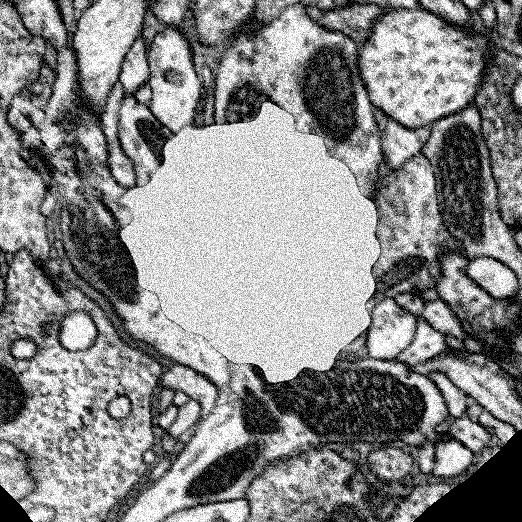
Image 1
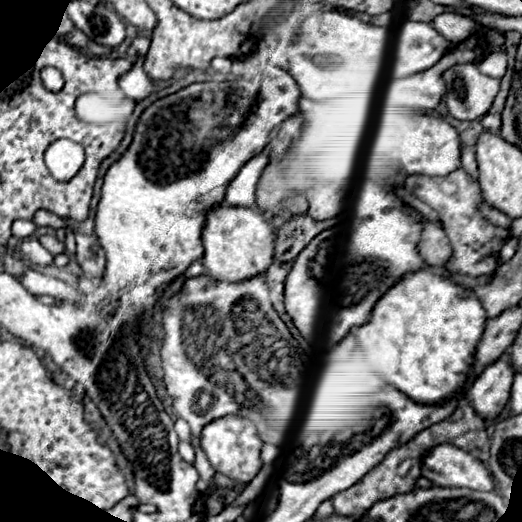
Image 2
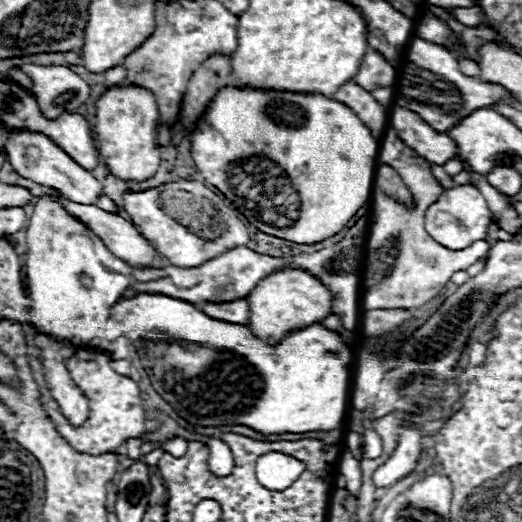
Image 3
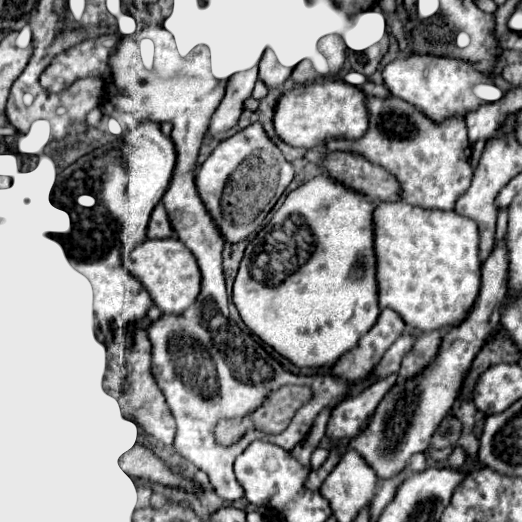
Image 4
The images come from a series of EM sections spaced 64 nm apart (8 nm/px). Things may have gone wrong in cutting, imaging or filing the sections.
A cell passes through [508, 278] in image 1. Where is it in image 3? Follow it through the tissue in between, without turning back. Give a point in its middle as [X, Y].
[485, 134]

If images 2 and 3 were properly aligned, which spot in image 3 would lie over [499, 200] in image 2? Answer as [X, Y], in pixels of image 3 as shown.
[148, 25]

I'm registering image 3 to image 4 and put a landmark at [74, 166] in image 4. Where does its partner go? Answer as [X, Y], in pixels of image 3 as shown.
[161, 391]

